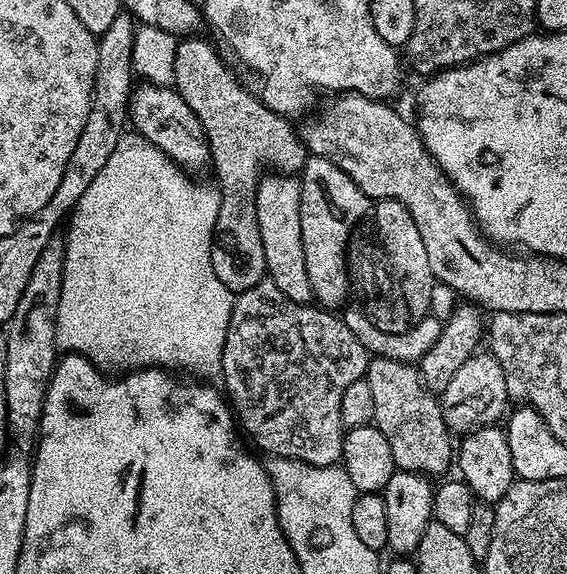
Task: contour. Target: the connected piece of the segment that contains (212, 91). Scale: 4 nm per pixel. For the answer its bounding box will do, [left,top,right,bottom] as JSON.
[174,35,306,294]

